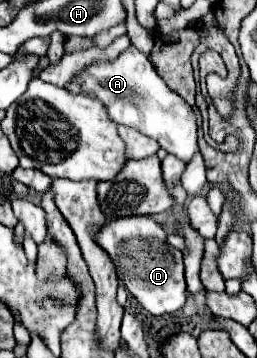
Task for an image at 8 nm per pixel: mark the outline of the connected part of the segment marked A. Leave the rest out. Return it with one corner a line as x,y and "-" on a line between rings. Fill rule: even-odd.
129,46
113,62
97,62
87,66
77,76
81,78
83,92
93,92
95,98
99,98
109,108
107,112
113,122
141,128
145,136
155,138
161,148
165,148
169,154
175,154
183,162
189,162
193,154
199,152
195,112
179,94
167,88
149,58
135,46

